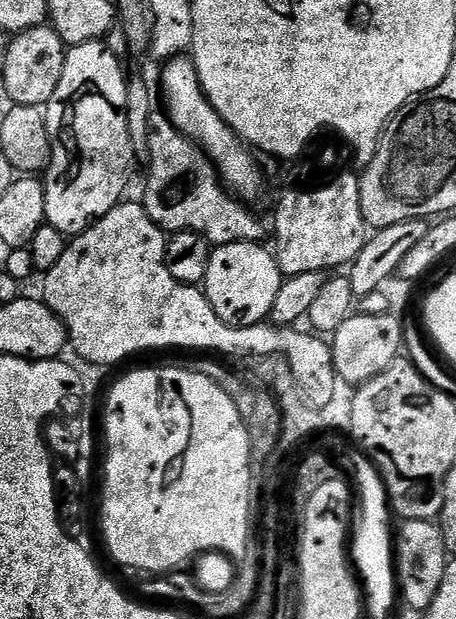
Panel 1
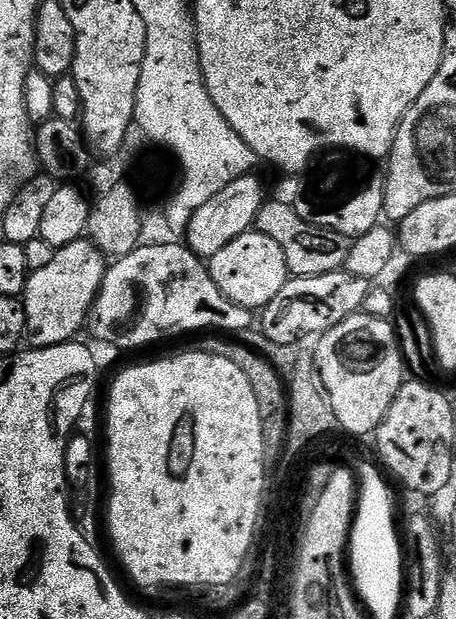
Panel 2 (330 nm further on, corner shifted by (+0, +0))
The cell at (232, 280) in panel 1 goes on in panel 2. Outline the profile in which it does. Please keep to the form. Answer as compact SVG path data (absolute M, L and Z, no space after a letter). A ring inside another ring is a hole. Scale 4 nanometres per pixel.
M250 231L234 238L230 246L225 246L207 261L208 274L213 282L234 302L243 308L263 310L270 302L270 298L278 295L278 290L286 286L290 273L286 266L286 256L274 238L266 238L266 234Z

